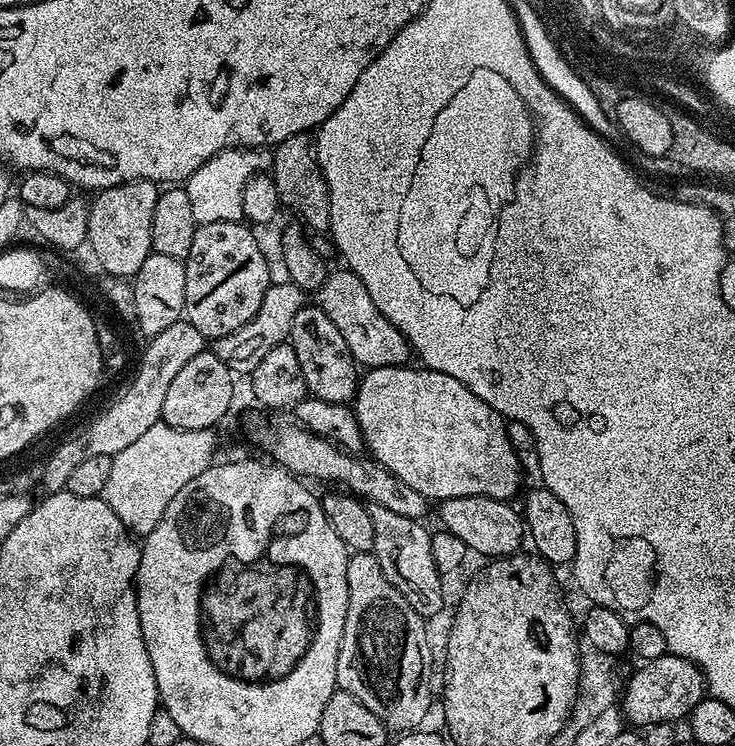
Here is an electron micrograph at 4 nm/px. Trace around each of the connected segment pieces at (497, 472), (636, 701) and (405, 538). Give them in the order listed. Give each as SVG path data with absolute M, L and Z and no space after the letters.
M399 364L369 368L361 375L360 384L356 387L354 411L364 436L365 449L382 467L390 470L390 474L406 482L410 490L418 490L418 494L430 502L463 496L511 501L512 495L521 491L521 457L510 439L510 428L504 417L462 386L458 378L450 378L450 374L423 366L412 367Z
M665 654L653 660L645 660L639 666L641 668L629 680L627 677L622 688L624 719L637 729L643 730L651 724L683 721L694 710L694 706L698 706L698 702L706 699L704 675L692 660Z
M377 504L371 505L370 511L374 522L372 552L378 558L378 566L382 566L382 574L386 574L386 578L396 587L398 594L402 594L402 598L410 602L410 606L418 615L425 618L438 615L440 607L444 604L444 588L440 585L442 574L434 566L434 554L430 554L432 532L424 529L425 525L421 521L402 518L402 514L394 514L394 510L386 510Z

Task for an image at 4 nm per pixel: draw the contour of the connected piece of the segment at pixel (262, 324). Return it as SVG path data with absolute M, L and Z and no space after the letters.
M287 282L269 284L266 298L262 298L262 306L258 306L258 314L254 314L254 318L250 318L246 326L234 330L234 334L226 334L215 340L216 356L222 358L222 362L226 362L233 374L251 374L258 362L262 362L262 358L266 358L266 354L274 350L274 346L285 343L291 337L294 314L298 314L298 310L305 307L305 304L306 294L301 288Z

